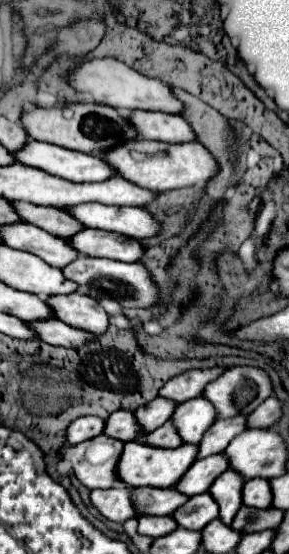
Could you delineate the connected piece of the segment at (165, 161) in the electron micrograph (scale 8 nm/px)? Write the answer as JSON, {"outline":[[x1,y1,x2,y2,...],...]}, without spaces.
{"outline":[[137,139,137,143,123,143,123,147,115,147,113,151,109,151,109,155,101,155,101,159,105,159,105,163,111,163,109,167,117,171,117,177,125,177,131,183,137,183,139,187,151,191,203,185,217,171,215,159,201,143,157,143]]}

